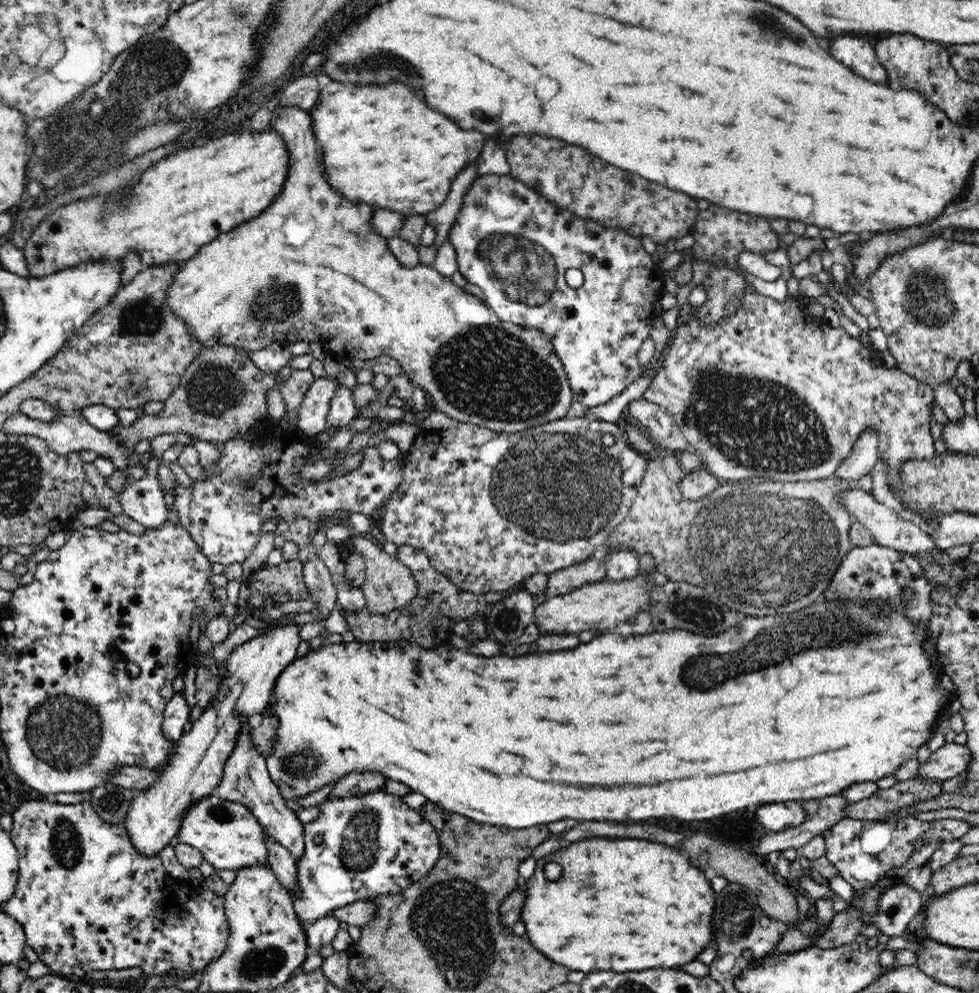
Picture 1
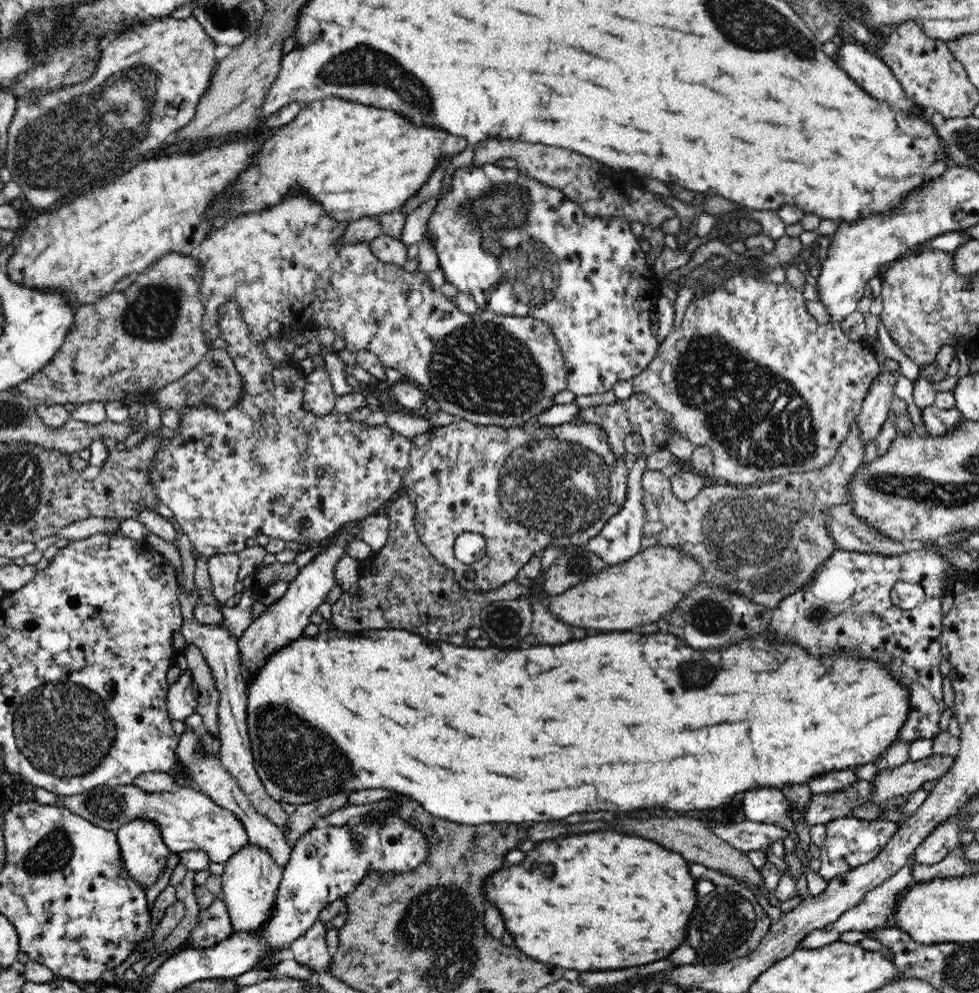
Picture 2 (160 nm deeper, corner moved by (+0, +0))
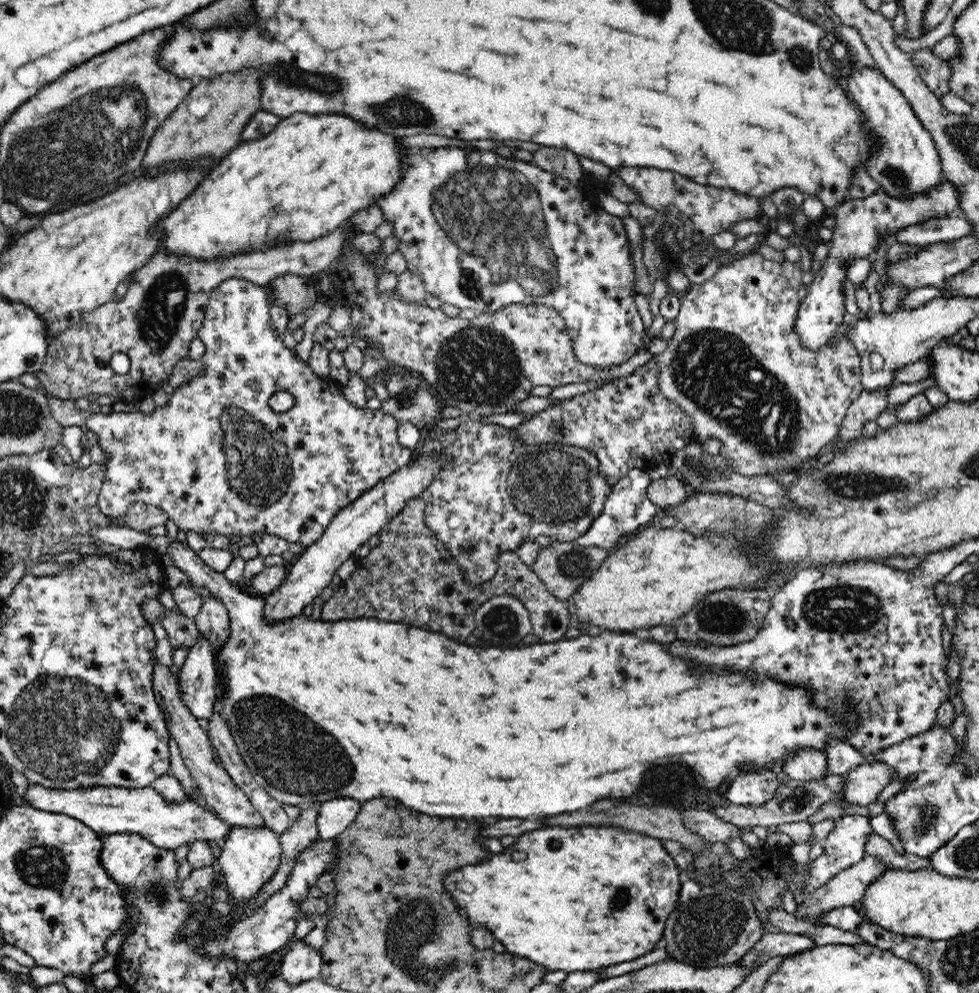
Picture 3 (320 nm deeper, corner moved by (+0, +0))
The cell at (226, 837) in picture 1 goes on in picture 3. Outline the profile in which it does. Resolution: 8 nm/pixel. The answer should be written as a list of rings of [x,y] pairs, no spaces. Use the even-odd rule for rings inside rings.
[[[30,783],[26,790],[26,802],[34,808],[48,812],[64,813],[82,820],[101,836],[112,833],[140,833],[151,841],[152,845],[166,851],[175,851],[182,845],[204,842],[216,850],[221,848],[228,836],[231,825],[222,817],[215,817],[206,811],[198,796],[186,797],[180,801],[168,801],[151,786],[147,788],[94,787],[72,791],[48,789]]]

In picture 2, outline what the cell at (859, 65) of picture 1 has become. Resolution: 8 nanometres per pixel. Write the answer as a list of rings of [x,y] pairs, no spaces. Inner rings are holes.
[[[845,43],[840,48],[831,49],[832,56],[840,68],[856,81],[864,84],[868,92],[876,92],[880,100],[888,100],[900,111],[913,111],[916,106],[906,97],[906,92],[893,70],[882,64],[878,57],[870,54],[862,43]]]

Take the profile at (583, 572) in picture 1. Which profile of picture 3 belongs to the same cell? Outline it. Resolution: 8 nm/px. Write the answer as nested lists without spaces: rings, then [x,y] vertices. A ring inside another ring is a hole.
[[[551,538],[551,543],[540,549],[533,564],[534,572],[541,578],[546,588],[561,601],[567,601],[577,588],[591,574],[602,566],[610,552],[596,546],[580,546],[574,541],[560,542]]]

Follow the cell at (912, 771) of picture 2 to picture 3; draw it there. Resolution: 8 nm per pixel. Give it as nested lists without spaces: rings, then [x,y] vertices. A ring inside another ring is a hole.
[[[864,762],[857,764],[854,768],[846,772],[846,778],[844,781],[847,783],[844,784],[842,788],[842,793],[844,793],[843,798],[850,802],[850,804],[859,804],[860,806],[867,806],[871,802],[874,803],[874,800],[878,795],[893,781],[896,781],[896,772],[891,770],[886,763],[877,762]]]

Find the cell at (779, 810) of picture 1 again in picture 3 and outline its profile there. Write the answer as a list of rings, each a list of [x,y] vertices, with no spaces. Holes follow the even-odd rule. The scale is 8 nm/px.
[[[774,772],[753,773],[740,776],[726,790],[726,798],[737,805],[760,806],[776,796],[781,782]]]

